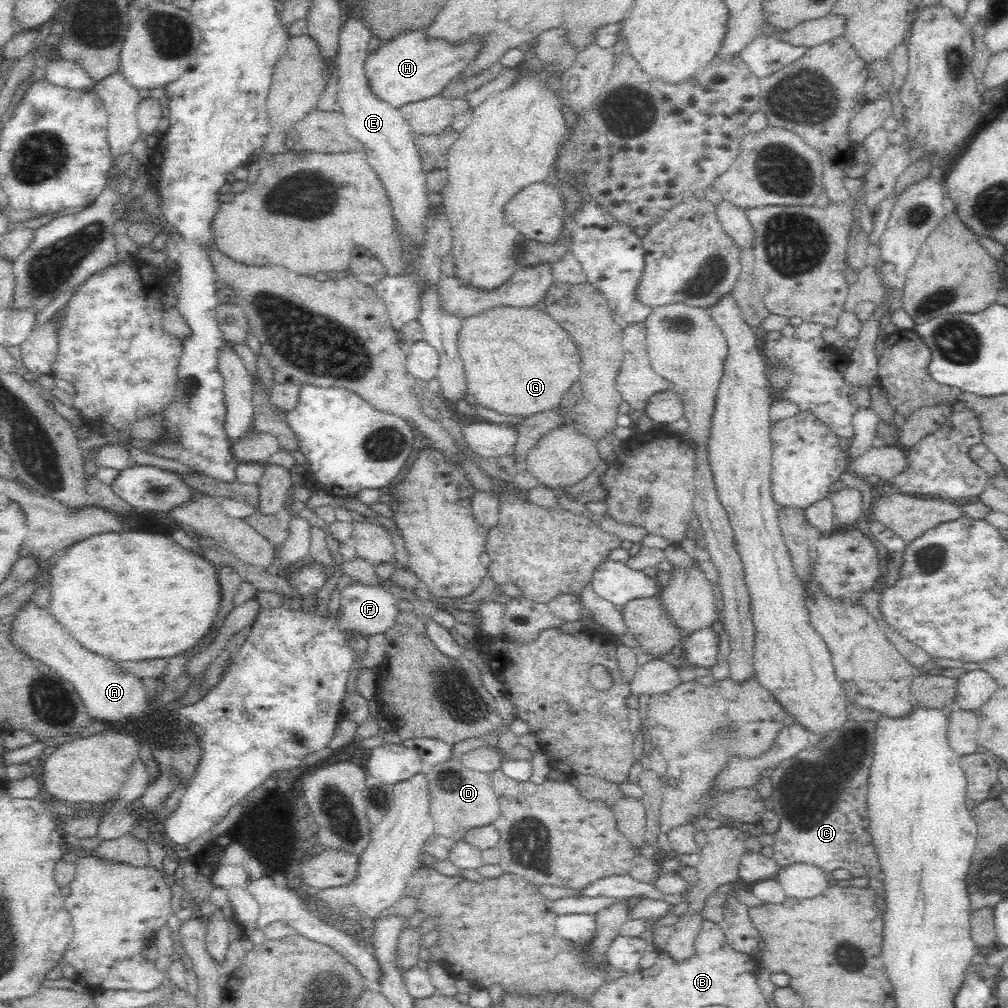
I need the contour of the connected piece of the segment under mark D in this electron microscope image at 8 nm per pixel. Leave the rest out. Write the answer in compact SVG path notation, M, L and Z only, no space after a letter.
M460 760L426 767L424 773L429 786L430 816L438 835L448 837L457 843L463 840L470 829L491 824L500 816L501 806L486 773L470 770Z

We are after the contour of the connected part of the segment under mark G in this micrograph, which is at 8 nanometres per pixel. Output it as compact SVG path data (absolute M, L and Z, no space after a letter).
M496 307L462 319L459 330L458 356L466 375L466 388L476 398L478 404L496 410L500 414L524 418L550 410L560 404L564 392L578 380L580 376L580 354L570 335L564 332L548 314L530 308Z

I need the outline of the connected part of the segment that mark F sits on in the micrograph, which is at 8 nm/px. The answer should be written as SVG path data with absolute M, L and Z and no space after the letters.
M363 583L352 584L352 586L342 590L340 605L339 616L346 628L355 634L362 632L366 637L384 633L393 628L399 613L399 600L392 596L392 593L386 591L384 587L374 587Z

